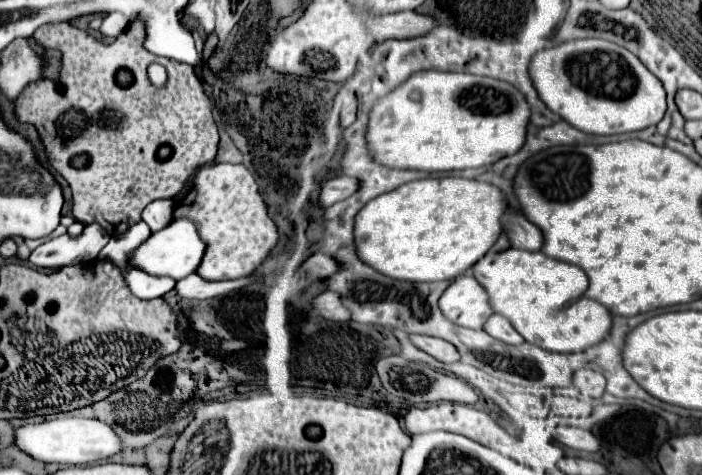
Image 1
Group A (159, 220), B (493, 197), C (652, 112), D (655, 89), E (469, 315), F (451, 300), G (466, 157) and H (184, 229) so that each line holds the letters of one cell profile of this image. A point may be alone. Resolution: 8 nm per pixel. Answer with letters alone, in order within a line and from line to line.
A
B
C D
E F
G
H

